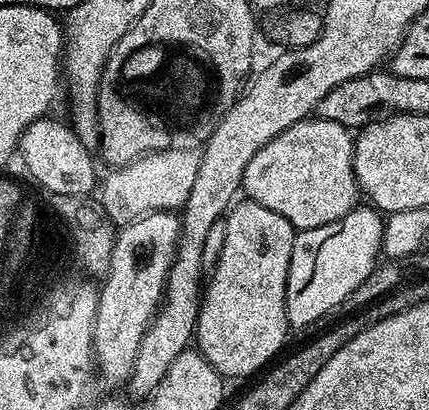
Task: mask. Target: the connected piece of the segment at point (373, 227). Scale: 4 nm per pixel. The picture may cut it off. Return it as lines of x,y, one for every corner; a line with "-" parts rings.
356,206
337,222
296,231
289,262
284,308
292,329
315,324
347,299
377,267
383,247
384,217
374,207

